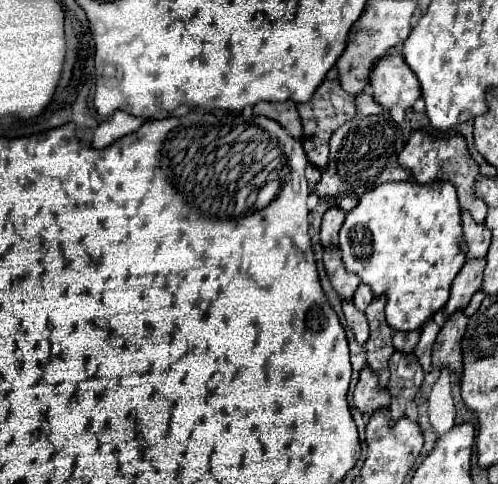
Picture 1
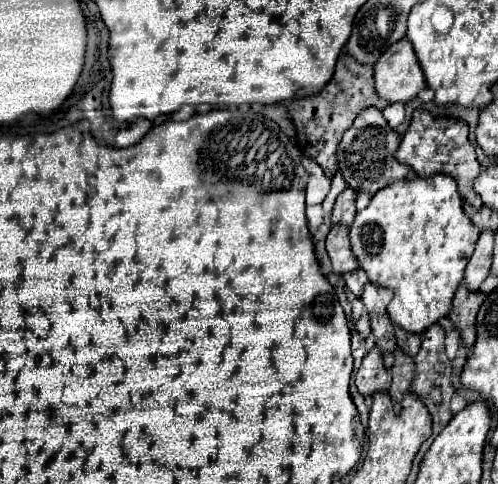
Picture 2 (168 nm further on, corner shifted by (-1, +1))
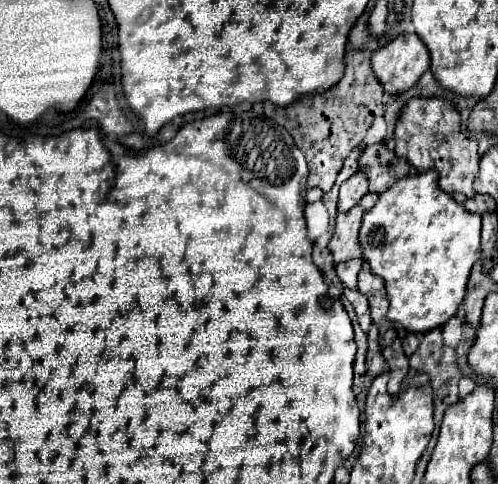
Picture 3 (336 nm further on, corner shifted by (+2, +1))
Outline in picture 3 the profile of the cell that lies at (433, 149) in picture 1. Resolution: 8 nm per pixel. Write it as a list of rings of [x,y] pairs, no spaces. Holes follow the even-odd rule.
[[[412,98],[398,114],[398,122],[396,122],[396,132],[394,132],[394,140],[396,140],[396,156],[408,160],[418,172],[426,172],[432,170],[432,166],[438,172],[438,186],[446,192],[462,192],[468,198],[474,194],[472,182],[476,178],[478,172],[478,142],[474,138],[468,138],[462,134],[460,130],[460,114],[458,110],[446,100],[446,98]]]

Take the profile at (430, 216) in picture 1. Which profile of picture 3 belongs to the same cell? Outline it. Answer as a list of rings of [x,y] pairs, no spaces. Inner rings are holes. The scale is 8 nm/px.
[[[434,170],[406,176],[380,194],[376,206],[364,214],[360,242],[372,272],[386,282],[386,292],[390,296],[388,318],[392,322],[402,324],[414,334],[424,334],[444,326],[458,312],[466,296],[470,270],[480,260],[480,226],[480,214],[466,212],[462,204],[438,188]]]

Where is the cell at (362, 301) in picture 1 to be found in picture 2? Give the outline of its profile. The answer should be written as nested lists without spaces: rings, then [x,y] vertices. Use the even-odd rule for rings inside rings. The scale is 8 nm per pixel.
[[[355,270],[353,274],[345,274],[343,276],[343,280],[345,280],[345,284],[347,284],[347,288],[355,294],[355,296],[361,296],[363,294],[363,288],[365,288],[365,284],[369,282],[367,280],[367,274],[365,274],[365,270]]]

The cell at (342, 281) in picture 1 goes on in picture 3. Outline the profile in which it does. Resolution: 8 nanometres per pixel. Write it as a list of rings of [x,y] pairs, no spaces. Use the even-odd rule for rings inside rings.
[[[354,206],[348,212],[338,212],[336,230],[328,244],[336,264],[346,258],[362,258],[362,246],[358,242],[362,216],[364,216],[364,210],[360,206]]]

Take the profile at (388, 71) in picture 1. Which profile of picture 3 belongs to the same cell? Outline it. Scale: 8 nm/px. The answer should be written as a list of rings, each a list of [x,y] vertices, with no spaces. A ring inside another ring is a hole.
[[[404,32],[372,54],[372,70],[388,94],[412,88],[428,68],[430,52],[416,34]]]

